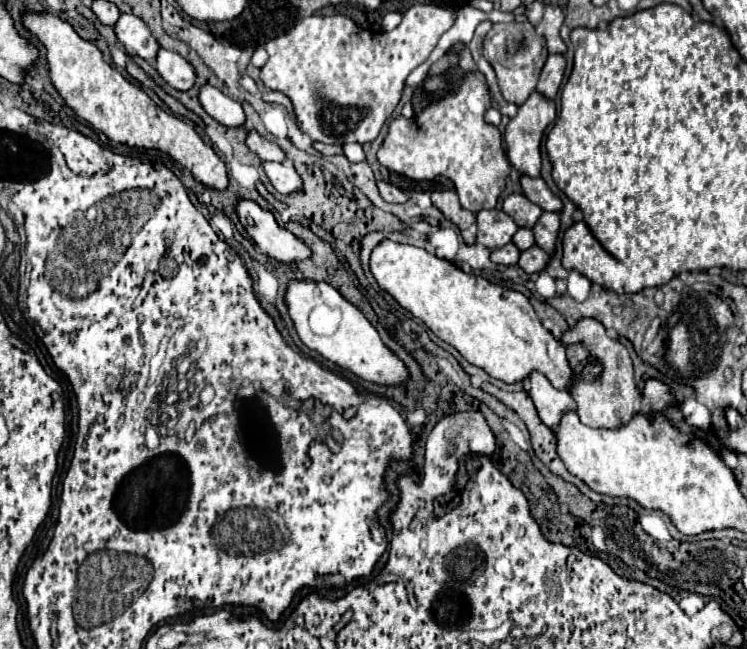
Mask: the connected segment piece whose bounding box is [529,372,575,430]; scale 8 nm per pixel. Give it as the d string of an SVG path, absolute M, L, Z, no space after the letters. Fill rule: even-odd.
M531 372L529 382L531 382L529 398L533 400L541 422L555 430L559 426L561 416L569 410L575 410L575 400L567 390L553 388L551 382L539 372Z

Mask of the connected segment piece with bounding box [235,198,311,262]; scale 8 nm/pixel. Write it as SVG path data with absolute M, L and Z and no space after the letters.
M239 198L235 204L235 212L243 228L249 232L249 236L263 254L279 262L301 262L311 256L309 246L305 246L289 230L281 228L275 216L269 210L263 210L253 200Z

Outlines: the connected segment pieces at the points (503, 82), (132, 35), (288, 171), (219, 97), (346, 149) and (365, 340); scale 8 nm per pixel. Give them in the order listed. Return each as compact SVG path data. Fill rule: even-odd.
M509 22L509 24L493 24L489 34L485 36L485 50L487 62L493 66L501 94L507 102L521 106L529 94L535 90L541 68L545 64L545 40L535 34L535 28L529 22Z
M121 14L113 30L129 56L139 56L145 58L147 62L153 62L159 44L151 36L151 30L147 28L147 24L143 24L143 20L139 20L133 14Z
M263 162L265 174L279 194L291 194L301 188L299 174L289 162Z
M209 84L201 86L199 104L203 106L203 110L211 118L215 118L223 126L241 126L245 122L245 114L243 114L241 104L237 100L225 96L215 86L209 86Z
M343 144L343 154L347 156L349 162L363 162L365 154L359 144Z
M289 280L285 292L285 304L301 342L307 348L319 352L323 358L375 384L391 386L391 384L403 384L407 380L405 364L381 342L371 322L351 302L347 302L331 284Z

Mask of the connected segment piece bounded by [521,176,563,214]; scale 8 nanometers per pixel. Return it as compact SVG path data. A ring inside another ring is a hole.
M521 176L521 186L523 186L523 194L537 204L541 210L545 212L561 212L563 204L561 200L547 188L547 184L541 178L529 178L529 176Z

